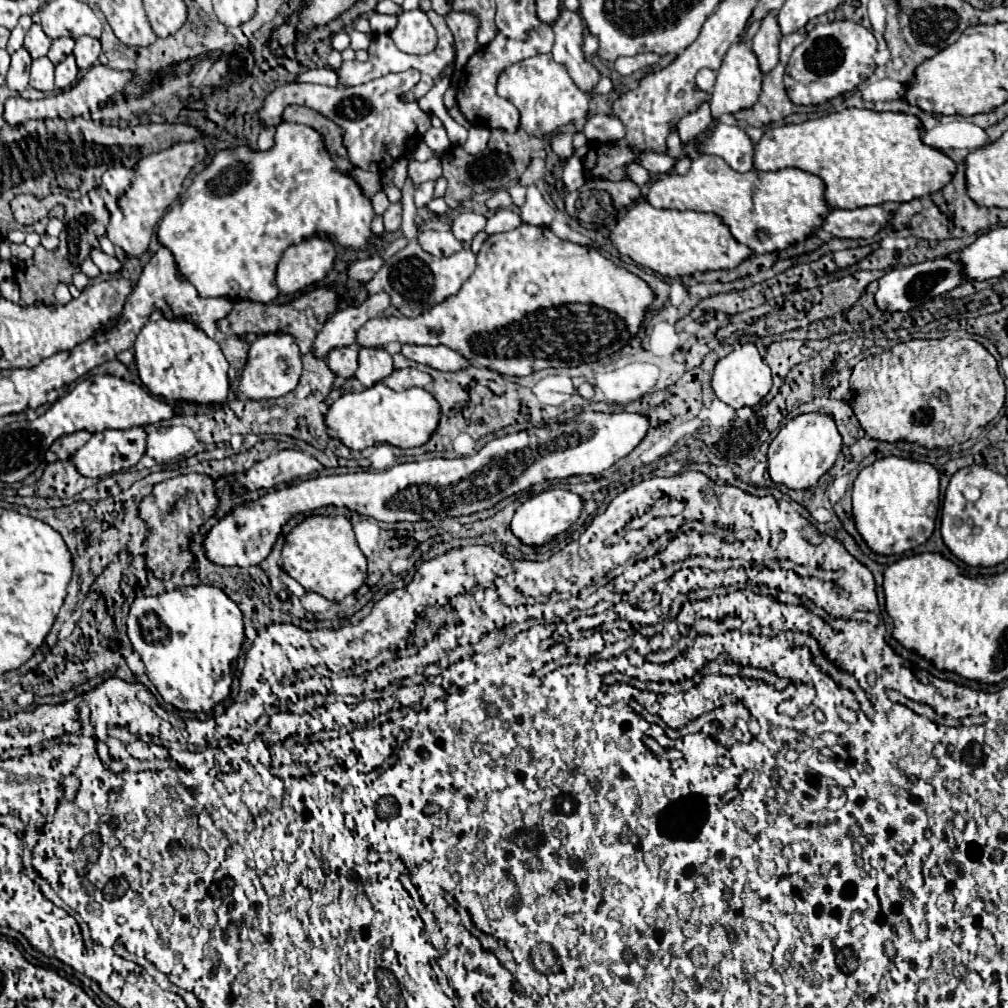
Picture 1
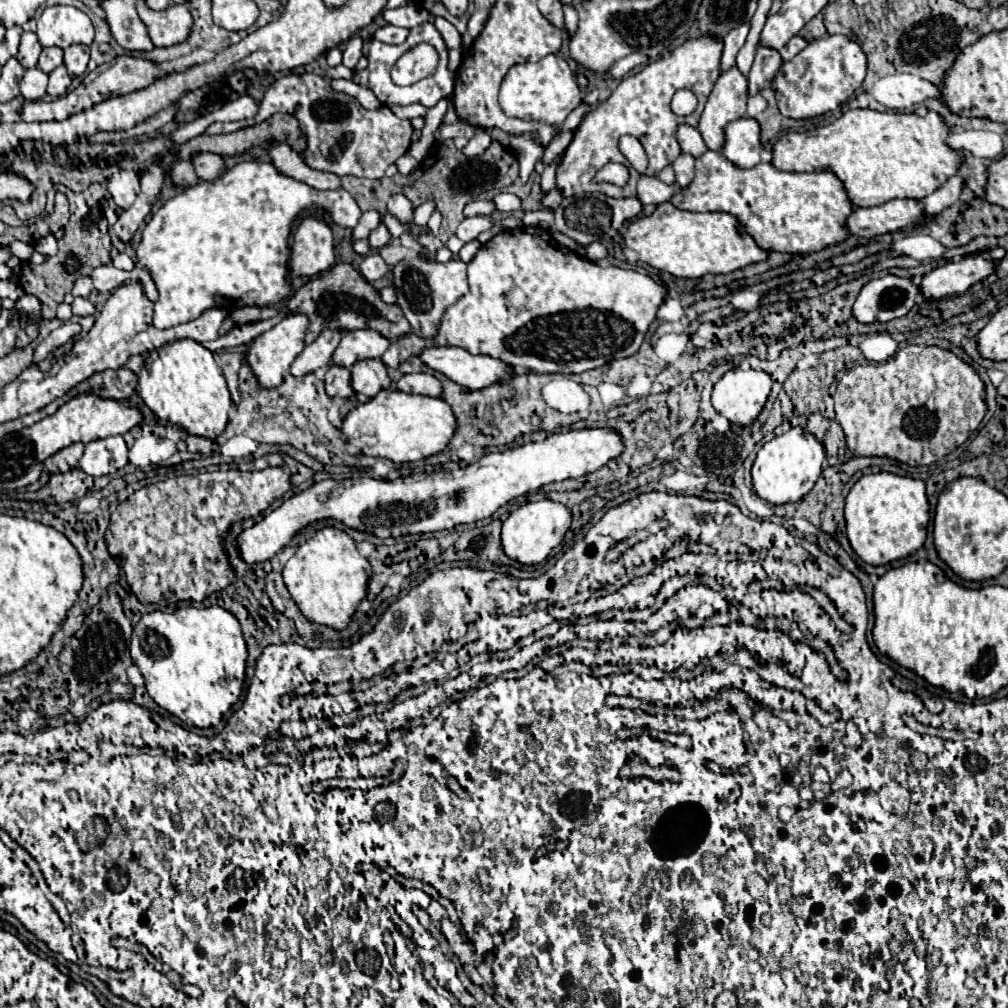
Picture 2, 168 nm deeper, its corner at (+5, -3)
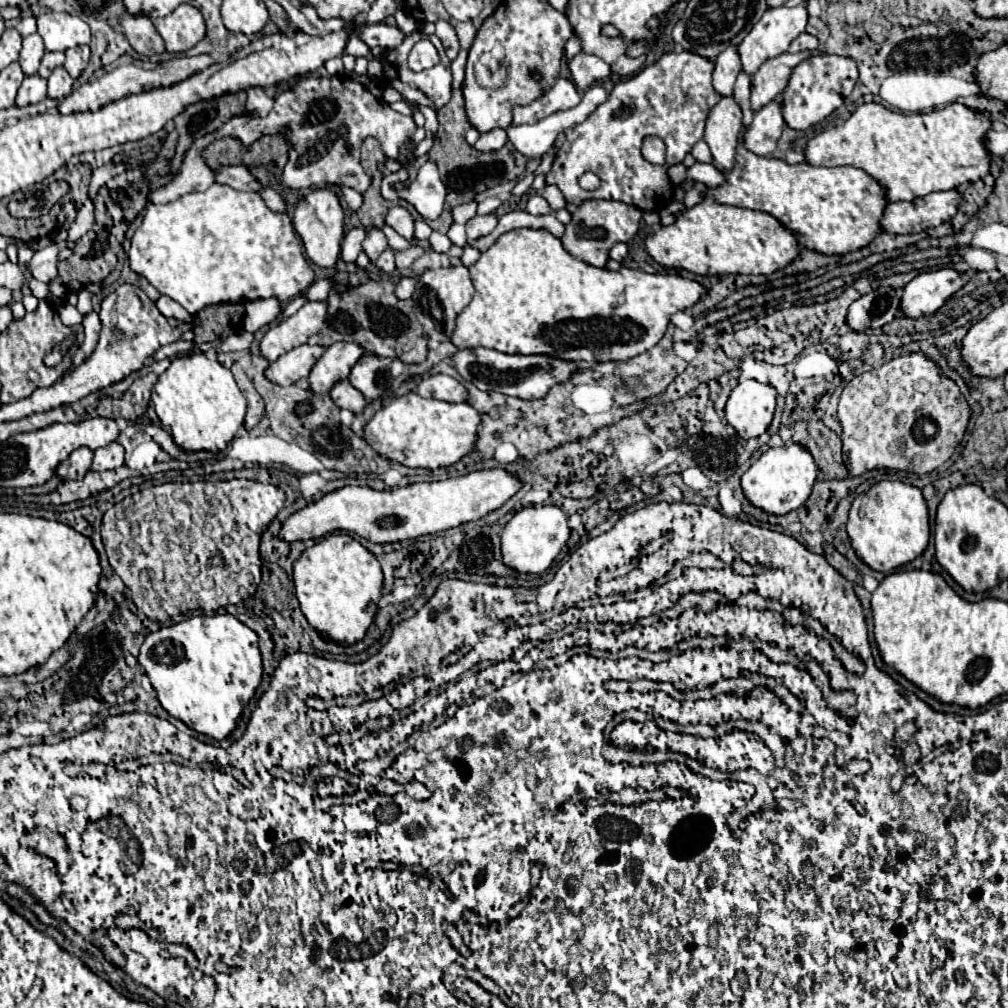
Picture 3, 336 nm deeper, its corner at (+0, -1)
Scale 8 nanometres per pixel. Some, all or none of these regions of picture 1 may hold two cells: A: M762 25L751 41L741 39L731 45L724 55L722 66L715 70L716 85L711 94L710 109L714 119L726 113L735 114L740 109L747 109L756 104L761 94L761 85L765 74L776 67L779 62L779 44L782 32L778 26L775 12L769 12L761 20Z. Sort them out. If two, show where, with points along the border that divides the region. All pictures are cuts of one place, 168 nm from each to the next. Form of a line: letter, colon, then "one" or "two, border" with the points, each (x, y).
A: two, border (750, 41), (750, 48), (755, 54), (759, 68), (764, 74)

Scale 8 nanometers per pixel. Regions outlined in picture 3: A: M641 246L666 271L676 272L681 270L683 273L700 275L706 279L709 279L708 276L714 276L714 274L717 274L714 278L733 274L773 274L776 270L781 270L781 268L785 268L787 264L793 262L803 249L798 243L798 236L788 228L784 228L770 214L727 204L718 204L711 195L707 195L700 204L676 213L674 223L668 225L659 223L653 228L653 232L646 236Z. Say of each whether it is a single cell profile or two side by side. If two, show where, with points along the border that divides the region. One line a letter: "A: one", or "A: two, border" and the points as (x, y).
A: one

